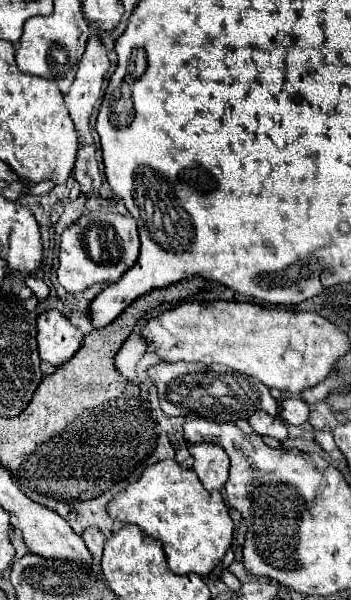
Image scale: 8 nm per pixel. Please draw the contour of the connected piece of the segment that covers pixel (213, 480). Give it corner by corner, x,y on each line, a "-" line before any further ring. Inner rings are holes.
188,443
188,451
194,457
194,469
208,491
222,489
228,481
230,459
216,443

